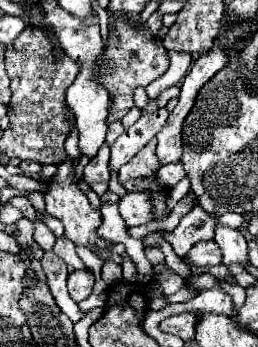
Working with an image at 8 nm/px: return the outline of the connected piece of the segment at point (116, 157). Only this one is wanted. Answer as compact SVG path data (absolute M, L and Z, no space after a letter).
M159 108L157 114L147 114L141 116L129 130L125 130L111 146L111 160L109 160L109 168L119 172L119 168L123 164L127 164L151 138L155 138L155 134L161 130L161 126L165 126L169 118L169 112L165 108Z

